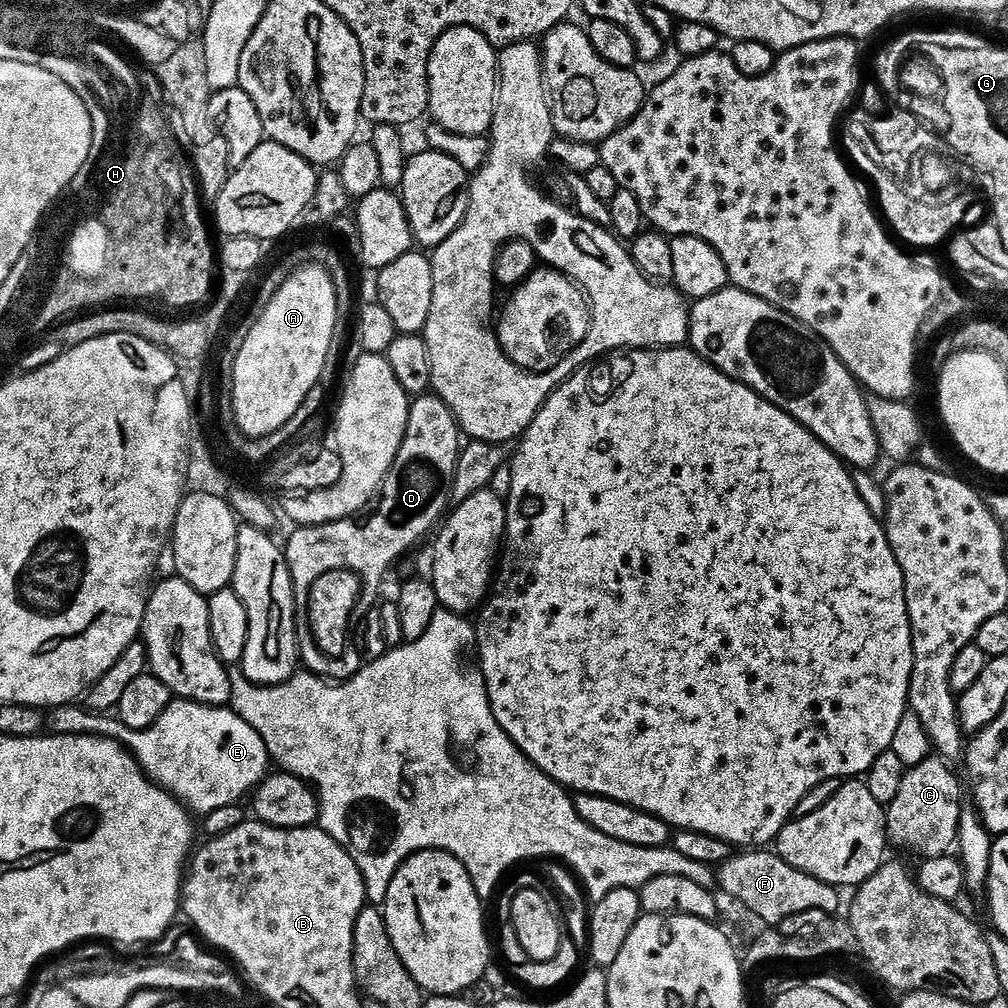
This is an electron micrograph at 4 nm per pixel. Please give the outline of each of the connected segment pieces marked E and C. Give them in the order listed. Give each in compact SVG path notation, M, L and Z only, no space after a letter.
M173 699L170 706L146 731L130 730L115 715L94 712L83 703L62 704L51 709L46 716L46 728L57 736L97 736L118 740L135 756L140 767L155 783L172 793L185 807L202 816L230 805L239 803L244 794L248 795L259 787L271 767L271 756L261 735L248 722L229 707L211 708L208 704L194 703L192 700Z
M929 756L905 771L902 787L885 813L888 840L895 849L908 848L933 859L947 855L955 847L964 802L960 782L949 768L943 759Z

